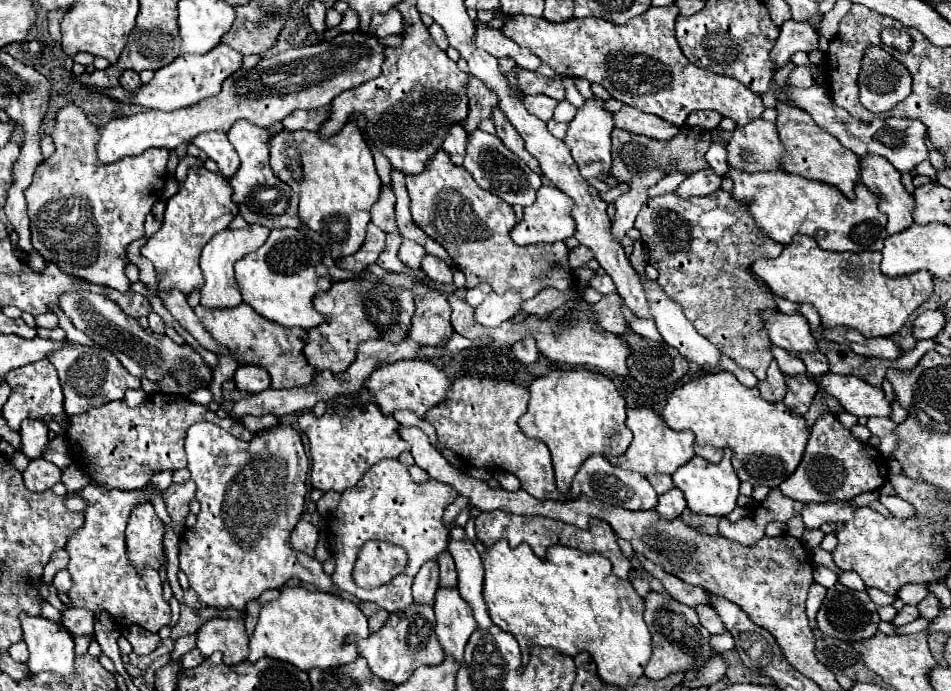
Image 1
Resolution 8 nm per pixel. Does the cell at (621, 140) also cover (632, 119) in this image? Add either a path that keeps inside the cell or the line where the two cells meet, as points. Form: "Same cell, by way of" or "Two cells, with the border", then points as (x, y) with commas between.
Two cells, with the border (615, 127), (639, 135), (649, 136), (655, 138), (656, 140), (669, 140), (674, 138), (676, 134), (680, 133), (680, 127)

